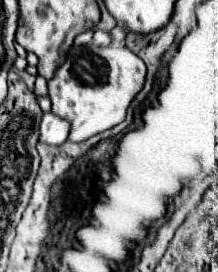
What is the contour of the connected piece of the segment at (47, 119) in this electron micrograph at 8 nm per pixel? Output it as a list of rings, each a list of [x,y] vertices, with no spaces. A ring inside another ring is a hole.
[[[45,112],[41,120],[41,140],[45,144],[63,144],[69,136],[69,124],[63,118],[57,118],[53,112]]]

